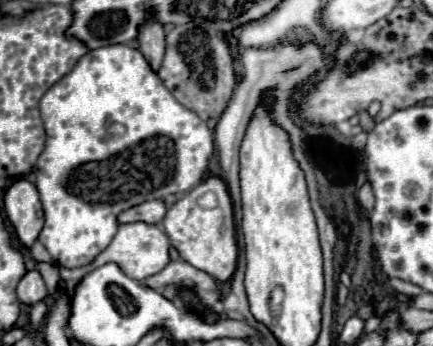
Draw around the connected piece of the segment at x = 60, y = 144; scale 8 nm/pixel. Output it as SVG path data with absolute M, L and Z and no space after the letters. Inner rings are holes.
M109 45L109 47L101 47L101 49L93 49L87 55L83 55L75 69L65 75L59 83L55 83L41 99L41 117L47 129L47 143L45 149L35 165L35 187L39 191L41 197L41 205L45 211L45 227L39 235L39 241L45 245L45 249L51 253L53 261L61 267L83 267L89 265L115 237L117 233L117 215L129 207L135 207L139 203L145 201L153 201L153 199L165 199L171 193L183 193L189 187L201 183L203 173L207 171L207 163L209 157L213 153L213 131L207 127L205 121L201 121L193 111L185 109L173 95L171 91L161 83L161 79L151 71L149 63L145 61L145 57L141 55L139 49L133 49L129 45Z

